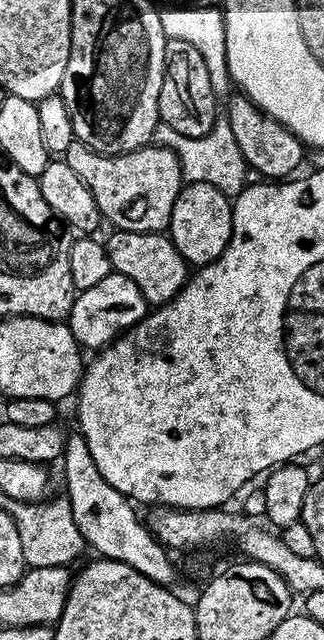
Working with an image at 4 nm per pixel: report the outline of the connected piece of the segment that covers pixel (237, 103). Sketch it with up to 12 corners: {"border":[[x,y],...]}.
{"border":[[244,95],[227,120],[250,170],[298,172],[306,146]]}

